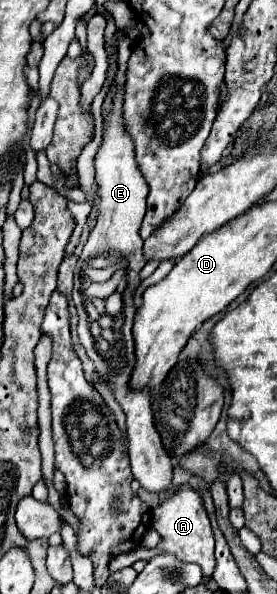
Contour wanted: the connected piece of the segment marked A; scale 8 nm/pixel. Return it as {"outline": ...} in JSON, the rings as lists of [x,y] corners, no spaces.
{"outline":[[[182,486],[180,492],[172,494],[164,504],[154,508],[152,510],[152,528],[162,536],[160,544],[152,549],[140,545],[137,547],[138,549],[114,557],[108,566],[111,573],[132,566],[138,560],[150,560],[158,554],[174,554],[180,562],[198,564],[202,568],[204,578],[212,576],[212,572],[216,568],[214,534],[212,534],[212,526],[210,526],[206,510],[204,510],[202,498],[198,496],[196,490],[192,490],[190,486]]]}

